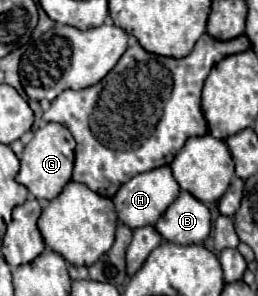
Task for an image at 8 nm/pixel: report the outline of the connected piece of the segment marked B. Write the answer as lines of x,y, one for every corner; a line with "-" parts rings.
182,191
178,199
166,209
166,215
158,219
156,231
176,245
202,243
212,229
212,217
204,203

